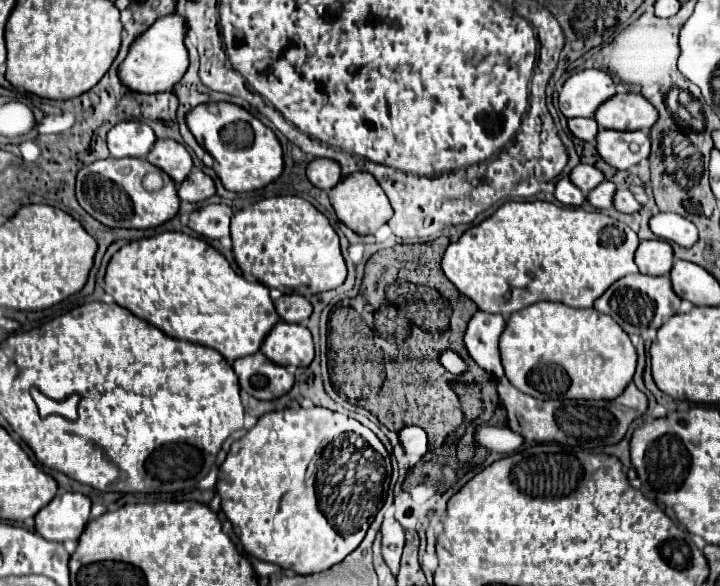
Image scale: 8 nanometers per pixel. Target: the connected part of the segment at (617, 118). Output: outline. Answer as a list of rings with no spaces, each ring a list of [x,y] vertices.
[[[618,93],[600,105],[596,111],[596,121],[606,129],[636,131],[650,129],[658,121],[658,113],[642,95]]]

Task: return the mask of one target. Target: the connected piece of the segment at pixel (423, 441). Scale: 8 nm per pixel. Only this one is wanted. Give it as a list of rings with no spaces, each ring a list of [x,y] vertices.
[[[404,427],[400,433],[400,445],[408,457],[408,461],[414,465],[420,461],[420,457],[428,451],[428,439],[426,439],[426,431],[420,427]]]

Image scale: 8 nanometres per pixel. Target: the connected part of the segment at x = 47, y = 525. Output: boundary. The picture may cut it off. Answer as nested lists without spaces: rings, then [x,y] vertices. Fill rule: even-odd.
[[[58,493],[36,513],[34,521],[36,531],[48,541],[76,541],[90,521],[90,499],[82,493]]]

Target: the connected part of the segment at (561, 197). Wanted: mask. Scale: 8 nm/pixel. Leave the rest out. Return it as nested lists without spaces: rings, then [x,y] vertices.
[[[564,177],[556,183],[554,195],[562,205],[570,205],[570,207],[580,207],[586,201],[586,195],[576,185],[572,185],[572,181],[568,177]]]

